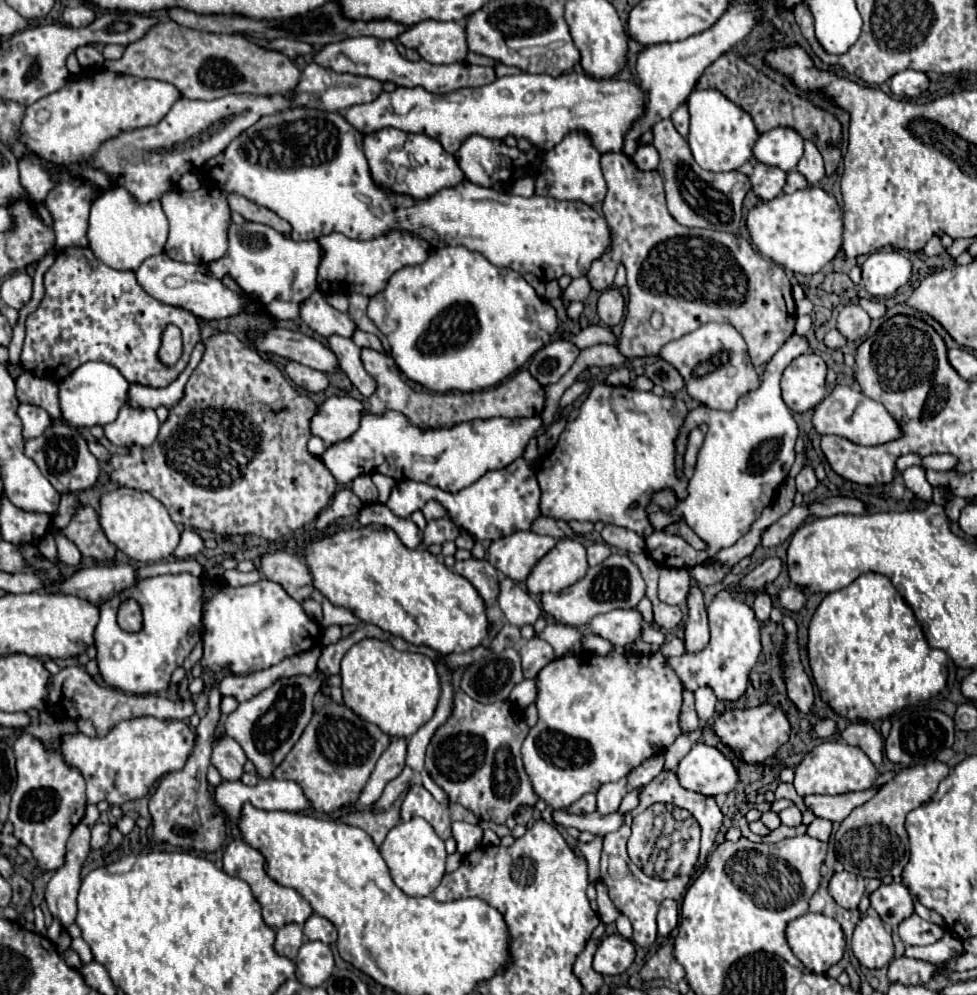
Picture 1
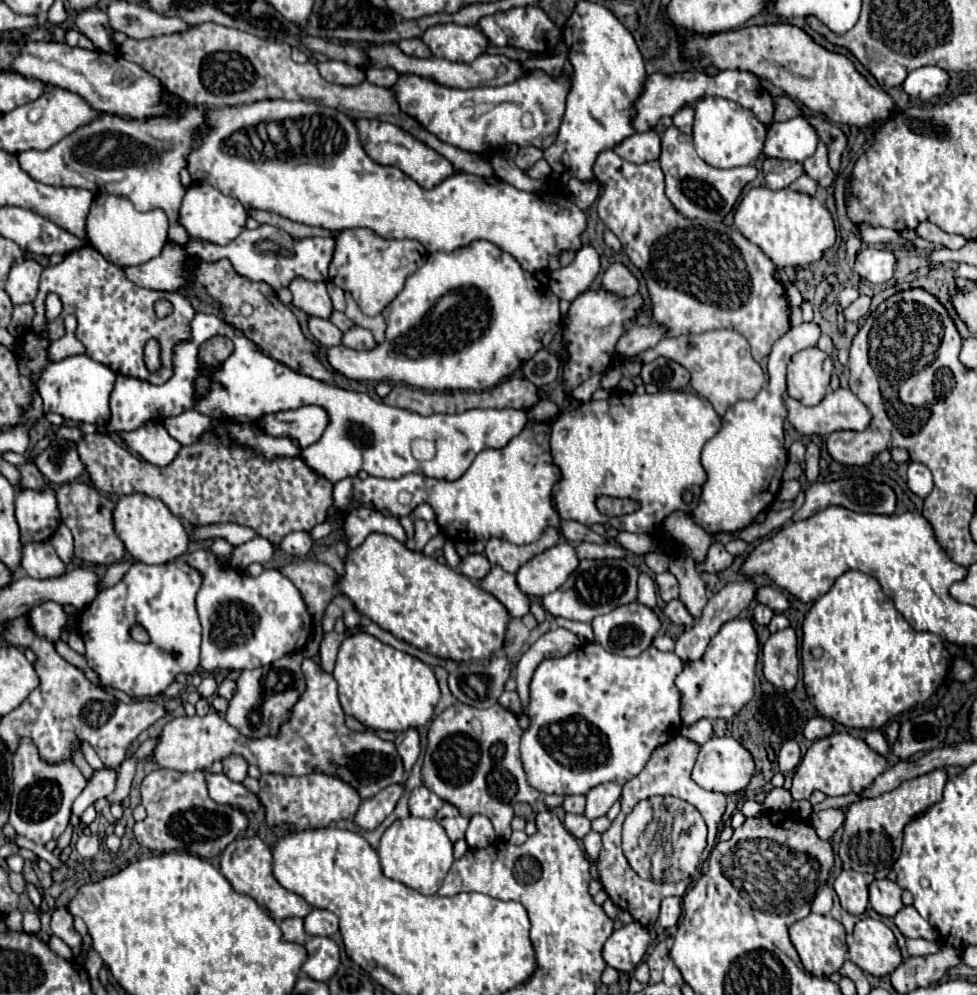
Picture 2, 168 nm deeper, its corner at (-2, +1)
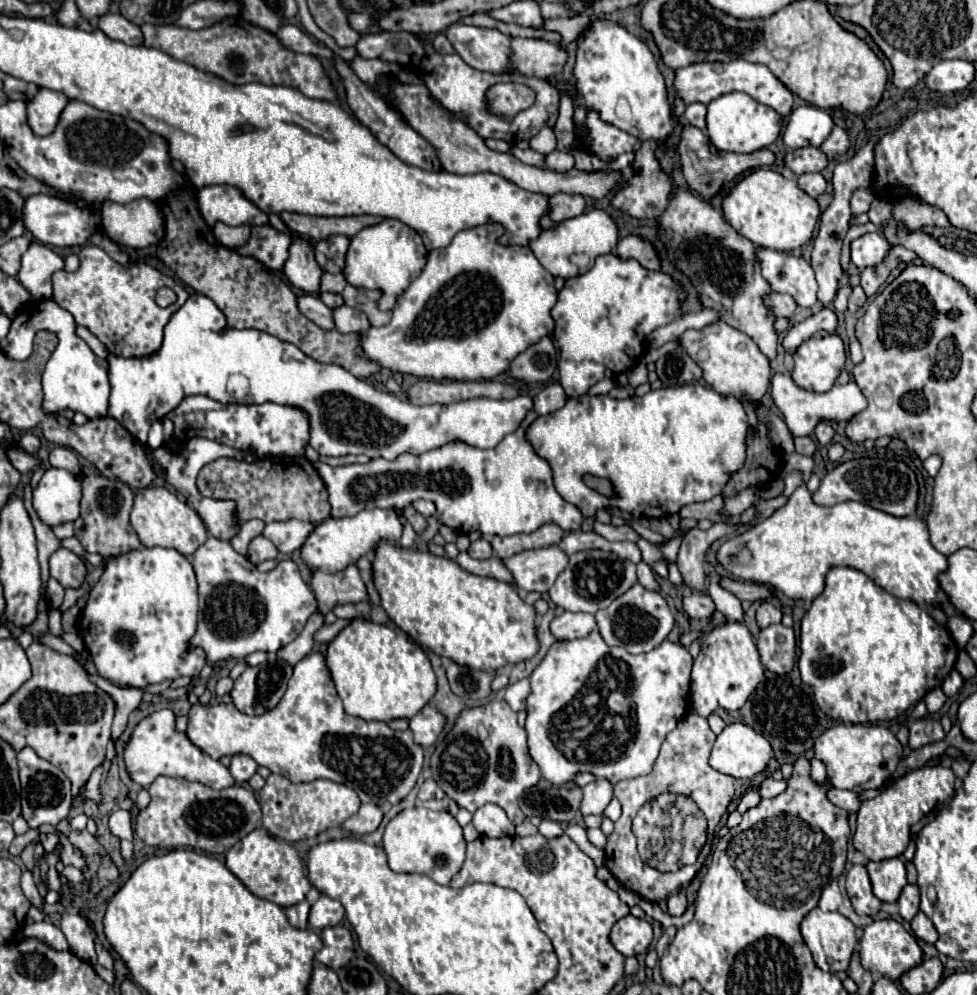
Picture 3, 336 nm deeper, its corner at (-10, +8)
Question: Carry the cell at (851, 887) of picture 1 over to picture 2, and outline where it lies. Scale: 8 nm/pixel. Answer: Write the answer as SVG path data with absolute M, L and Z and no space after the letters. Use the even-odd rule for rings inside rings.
M853 869L841 871L841 875L835 881L835 891L839 895L841 907L851 915L863 915L867 911L869 895L863 873L857 873Z

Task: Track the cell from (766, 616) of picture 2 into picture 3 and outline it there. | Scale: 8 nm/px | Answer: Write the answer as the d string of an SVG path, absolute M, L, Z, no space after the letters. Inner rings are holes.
M761 602L761 606L757 608L757 624L759 628L767 628L771 624L779 624L781 622L781 610L775 608L771 602Z

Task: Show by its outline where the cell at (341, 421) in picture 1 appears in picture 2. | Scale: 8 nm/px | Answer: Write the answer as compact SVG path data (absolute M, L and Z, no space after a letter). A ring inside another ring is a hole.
M299 407L293 411L279 411L271 415L263 415L259 419L259 429L273 437L289 437L301 445L301 449L309 447L323 435L323 427L327 427L327 413L321 407Z

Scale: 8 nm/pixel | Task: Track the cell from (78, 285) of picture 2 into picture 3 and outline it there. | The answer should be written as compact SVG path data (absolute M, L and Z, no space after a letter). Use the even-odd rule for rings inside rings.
M91 244L81 248L79 262L81 266L77 272L55 272L51 300L71 312L79 326L89 328L103 342L109 354L119 354L123 358L147 358L159 352L163 344L163 328L167 326L167 320L171 320L171 316L187 302L187 290L171 276L165 276L143 262L125 268L111 260L105 250ZM163 286L177 292L177 302L169 308L159 308L155 304L155 294Z

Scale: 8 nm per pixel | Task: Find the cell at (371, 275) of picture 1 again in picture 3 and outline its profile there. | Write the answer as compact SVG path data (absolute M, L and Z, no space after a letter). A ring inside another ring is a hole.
M383 220L379 224L363 228L351 238L343 276L355 288L381 290L377 308L391 310L397 296L411 284L411 280L419 276L419 272L423 272L423 264L427 264L427 254L429 252L415 230L407 228L399 220Z

